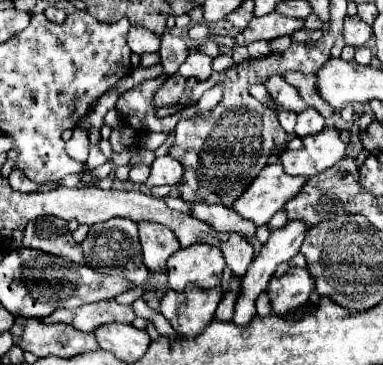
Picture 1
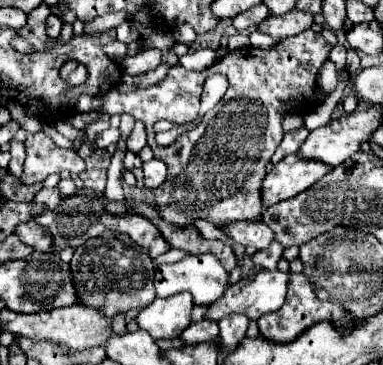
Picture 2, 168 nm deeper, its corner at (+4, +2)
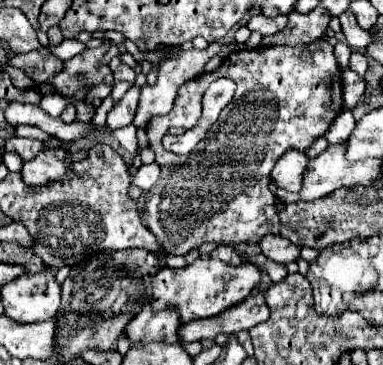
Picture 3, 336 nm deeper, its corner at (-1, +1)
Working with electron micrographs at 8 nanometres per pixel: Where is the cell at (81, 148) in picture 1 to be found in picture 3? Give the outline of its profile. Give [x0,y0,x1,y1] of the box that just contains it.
[144,39,342,255]

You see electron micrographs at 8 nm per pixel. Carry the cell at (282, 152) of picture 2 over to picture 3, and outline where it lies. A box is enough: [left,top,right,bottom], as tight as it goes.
[272,149,308,191]

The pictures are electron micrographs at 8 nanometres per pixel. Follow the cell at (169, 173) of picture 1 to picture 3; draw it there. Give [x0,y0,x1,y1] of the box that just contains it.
[132,163,160,191]

